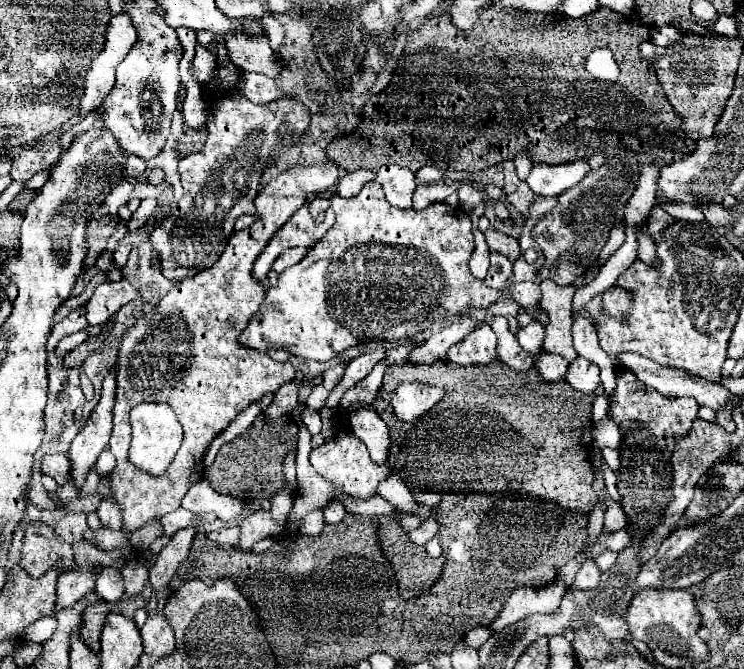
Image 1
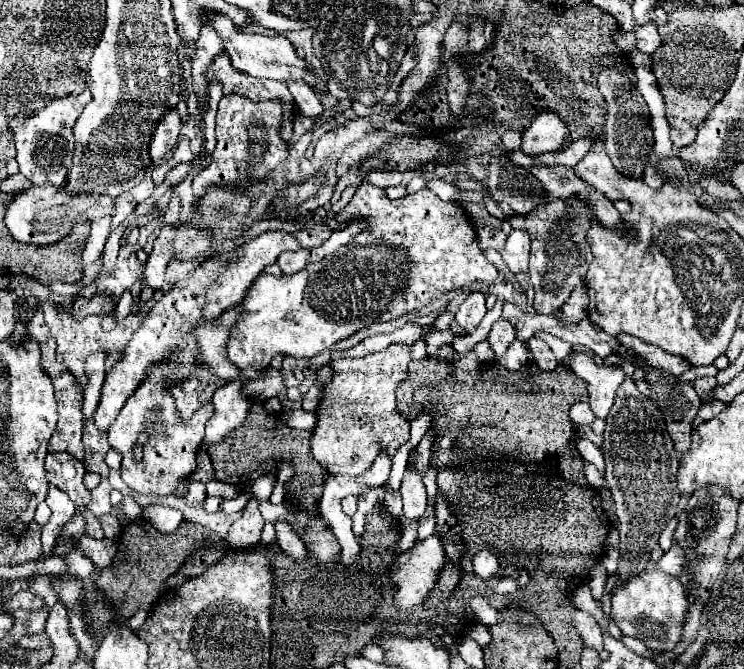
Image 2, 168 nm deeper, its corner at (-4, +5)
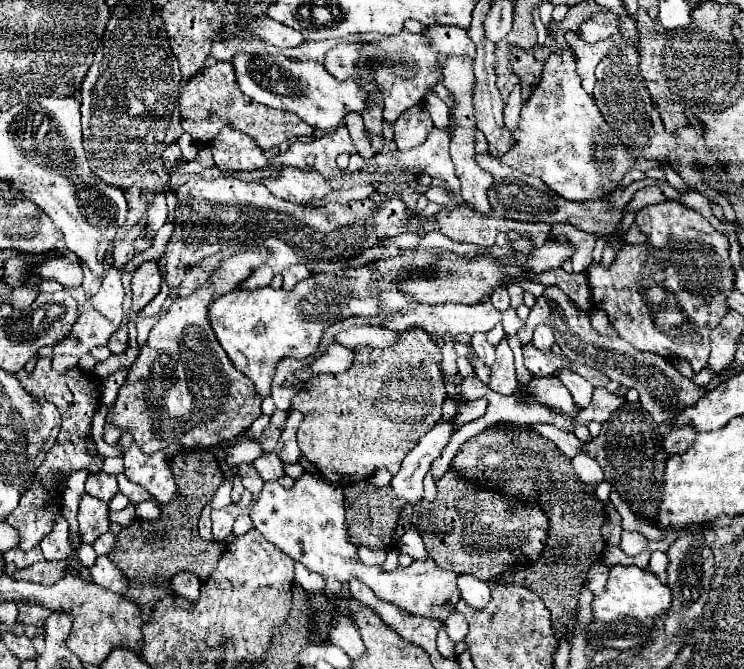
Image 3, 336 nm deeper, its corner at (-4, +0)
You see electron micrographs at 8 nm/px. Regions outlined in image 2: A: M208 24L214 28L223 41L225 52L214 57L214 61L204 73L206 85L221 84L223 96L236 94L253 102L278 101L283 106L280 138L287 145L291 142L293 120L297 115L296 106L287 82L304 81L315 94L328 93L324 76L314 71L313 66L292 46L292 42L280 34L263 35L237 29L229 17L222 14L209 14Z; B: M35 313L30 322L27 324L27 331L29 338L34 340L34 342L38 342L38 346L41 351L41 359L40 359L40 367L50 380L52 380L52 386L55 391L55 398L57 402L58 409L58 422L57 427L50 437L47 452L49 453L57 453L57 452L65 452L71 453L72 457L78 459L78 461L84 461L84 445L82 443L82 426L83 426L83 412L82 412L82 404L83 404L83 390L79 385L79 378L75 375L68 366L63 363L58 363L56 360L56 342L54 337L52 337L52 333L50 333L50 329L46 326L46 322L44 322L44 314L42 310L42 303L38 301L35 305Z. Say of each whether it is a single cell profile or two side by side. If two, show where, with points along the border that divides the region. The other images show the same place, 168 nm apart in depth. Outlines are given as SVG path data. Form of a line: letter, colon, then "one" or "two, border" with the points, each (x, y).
A: two, border (225, 52), (229, 57), (230, 63), (235, 68), (250, 76), (286, 82)
B: one

